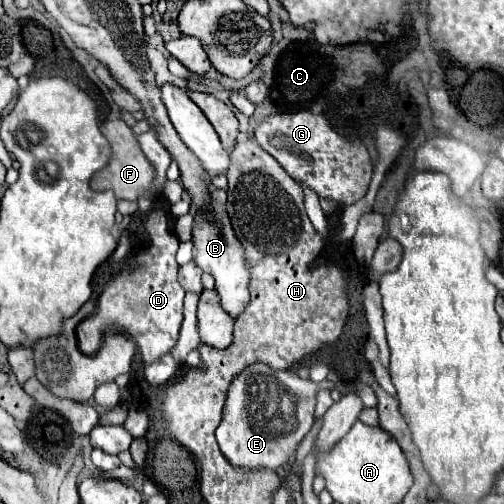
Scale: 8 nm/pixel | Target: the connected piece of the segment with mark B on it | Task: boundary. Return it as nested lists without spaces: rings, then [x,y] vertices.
[[[213,190],[211,192],[211,216],[215,220],[207,220],[203,214],[197,214],[197,222],[193,226],[193,258],[195,262],[203,268],[203,272],[209,272],[215,278],[215,290],[221,296],[221,306],[223,310],[231,316],[237,318],[249,304],[249,270],[245,266],[243,258],[243,248],[235,238],[235,232],[231,228],[231,222],[225,212],[225,200],[227,194],[225,190]]]

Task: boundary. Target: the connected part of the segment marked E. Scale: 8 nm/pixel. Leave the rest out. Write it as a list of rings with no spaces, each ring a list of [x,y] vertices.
[[[253,364],[245,368],[237,378],[233,378],[229,390],[227,390],[227,400],[223,408],[223,420],[217,428],[217,442],[225,458],[233,466],[245,466],[245,468],[271,468],[279,470],[289,456],[297,450],[299,442],[303,436],[311,430],[313,426],[313,412],[315,412],[315,396],[321,390],[319,384],[313,380],[301,380],[295,372],[291,370],[273,370],[267,364]]]

